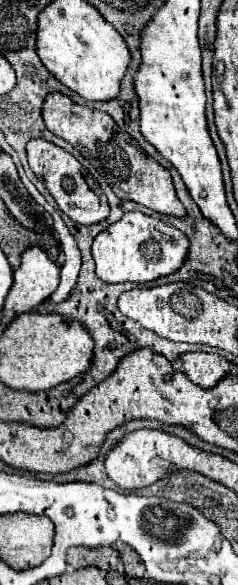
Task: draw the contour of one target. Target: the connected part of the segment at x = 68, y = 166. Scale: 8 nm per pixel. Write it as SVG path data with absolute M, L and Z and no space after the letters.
M29 140L27 142L27 160L31 170L39 180L43 180L49 194L55 198L57 206L75 222L75 224L99 224L109 216L107 196L103 194L97 180L63 148L47 140Z

